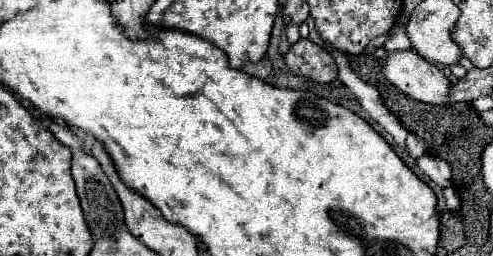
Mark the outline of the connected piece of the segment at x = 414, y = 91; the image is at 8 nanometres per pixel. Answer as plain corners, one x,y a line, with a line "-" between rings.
415,50
389,52
383,64
383,74
407,96
433,106
451,104
451,80
435,64
429,64

